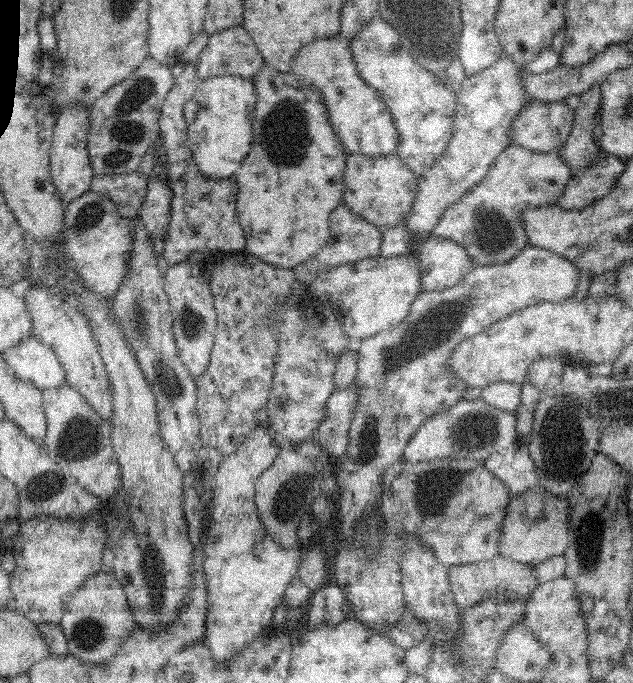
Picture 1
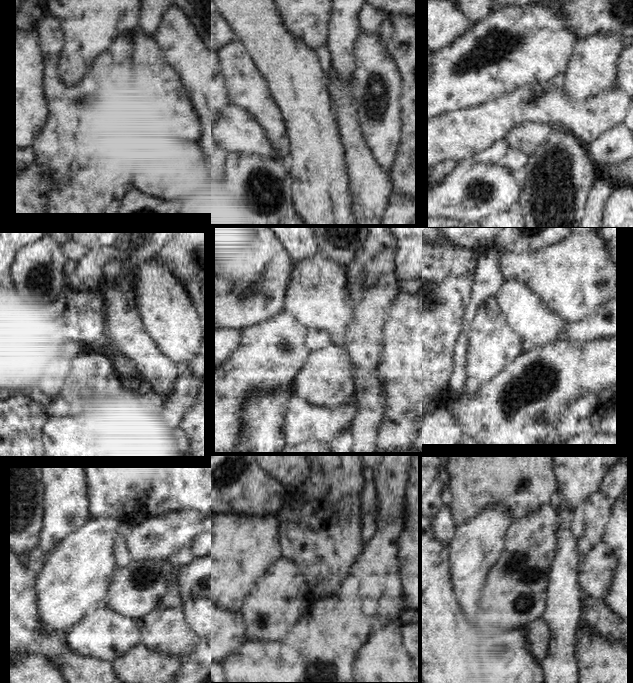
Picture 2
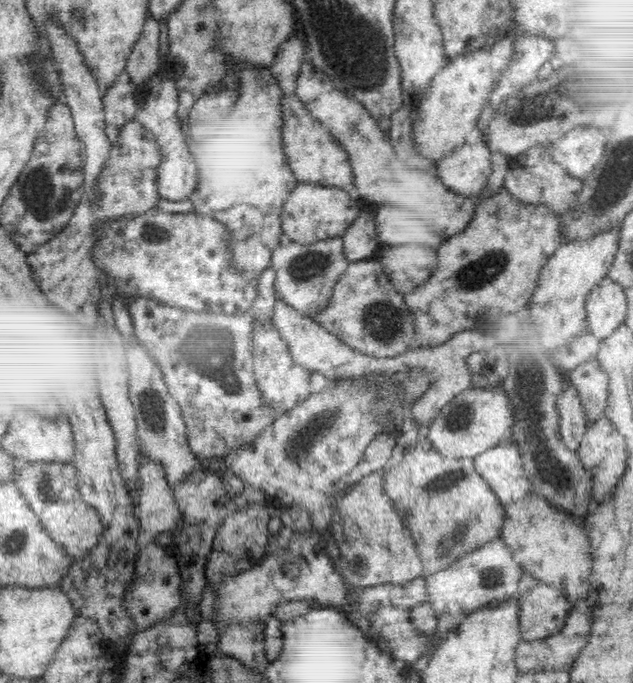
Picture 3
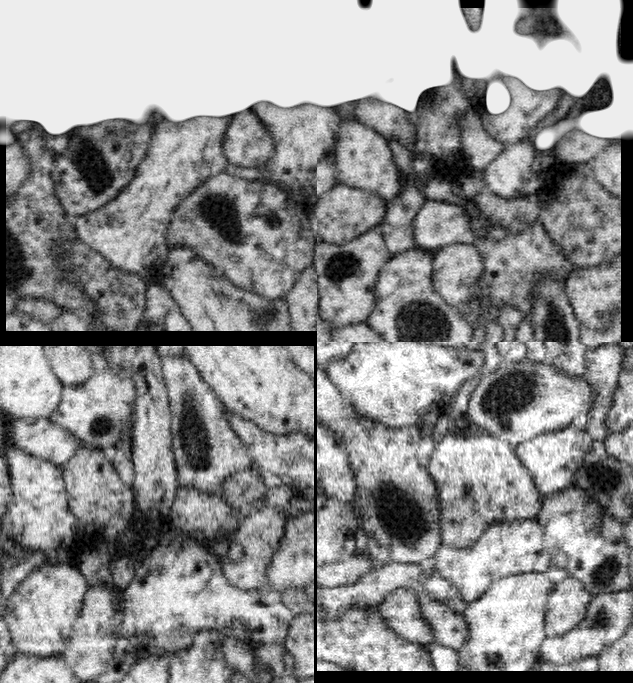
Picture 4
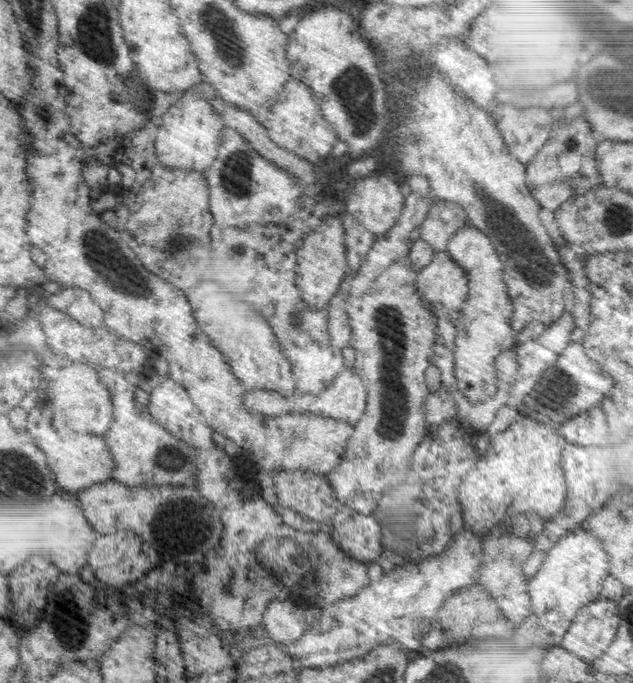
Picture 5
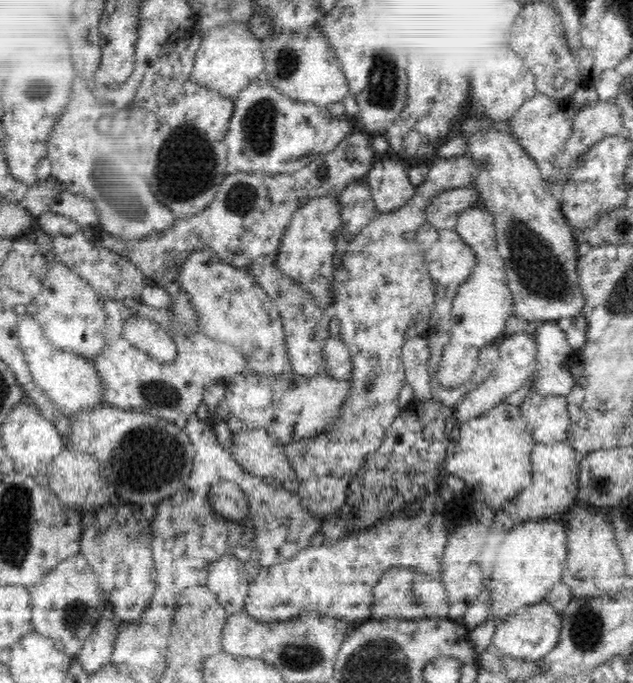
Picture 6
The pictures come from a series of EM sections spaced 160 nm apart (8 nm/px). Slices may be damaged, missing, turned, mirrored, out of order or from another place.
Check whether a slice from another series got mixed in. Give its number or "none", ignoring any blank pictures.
none

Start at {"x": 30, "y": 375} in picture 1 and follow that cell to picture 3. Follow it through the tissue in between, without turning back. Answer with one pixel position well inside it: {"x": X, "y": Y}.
{"x": 32, "y": 438}

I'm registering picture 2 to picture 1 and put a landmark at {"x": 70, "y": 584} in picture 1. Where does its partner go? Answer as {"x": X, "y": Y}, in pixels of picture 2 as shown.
{"x": 256, "y": 569}

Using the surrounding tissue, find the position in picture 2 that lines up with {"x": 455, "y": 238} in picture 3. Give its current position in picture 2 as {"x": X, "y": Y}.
{"x": 499, "y": 0}

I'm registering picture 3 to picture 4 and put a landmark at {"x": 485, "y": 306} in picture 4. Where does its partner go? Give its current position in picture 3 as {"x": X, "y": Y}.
{"x": 453, "y": 300}

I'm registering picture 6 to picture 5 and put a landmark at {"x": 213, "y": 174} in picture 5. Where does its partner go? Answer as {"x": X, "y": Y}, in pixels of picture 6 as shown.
{"x": 234, "y": 116}

